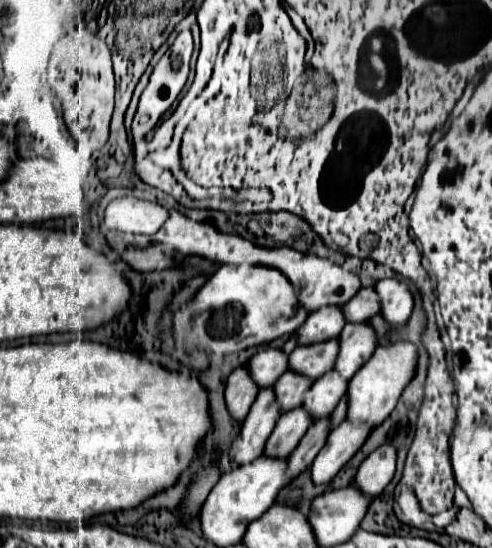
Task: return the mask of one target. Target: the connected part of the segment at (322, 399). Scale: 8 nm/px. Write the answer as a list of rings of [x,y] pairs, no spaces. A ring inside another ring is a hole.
[[[328,372],[318,378],[304,396],[304,410],[310,414],[310,422],[318,422],[320,418],[328,418],[330,412],[336,408],[340,398],[346,394],[348,382],[342,380],[338,374]]]

